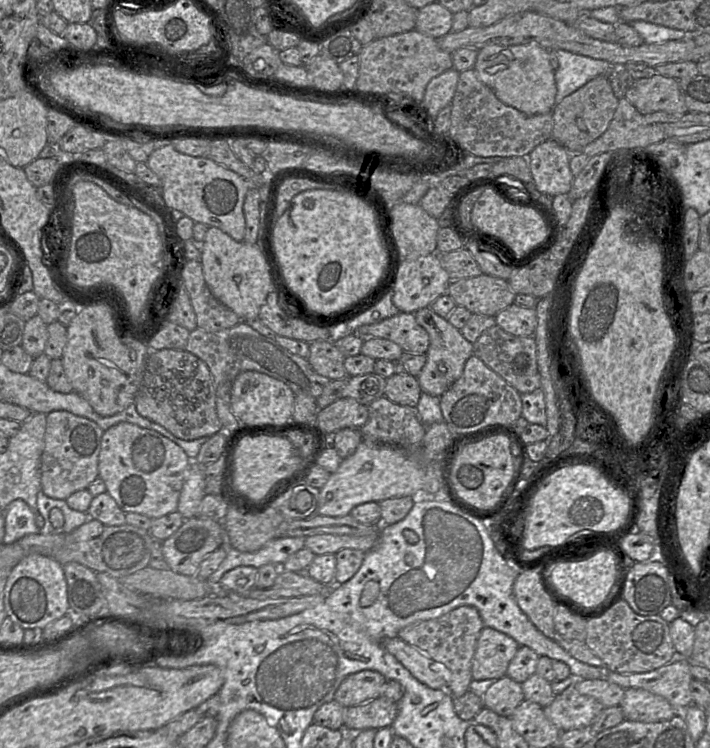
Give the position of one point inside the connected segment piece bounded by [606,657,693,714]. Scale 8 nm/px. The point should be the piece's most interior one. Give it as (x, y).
(672, 681)

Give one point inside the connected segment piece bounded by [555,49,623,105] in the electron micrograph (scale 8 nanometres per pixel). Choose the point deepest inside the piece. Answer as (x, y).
(574, 71)

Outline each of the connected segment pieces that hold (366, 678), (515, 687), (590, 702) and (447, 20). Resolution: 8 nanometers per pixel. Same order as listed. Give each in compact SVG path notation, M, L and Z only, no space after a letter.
M362 670L347 676L338 687L334 699L344 708L379 698L385 691L387 678L377 671Z
M507 675L496 680L484 693L483 706L498 715L510 717L524 700L521 683Z
M572 684L543 708L546 717L563 732L591 726L604 707L595 698L579 693Z
M439 2L419 9L415 29L435 39L452 31L453 13Z

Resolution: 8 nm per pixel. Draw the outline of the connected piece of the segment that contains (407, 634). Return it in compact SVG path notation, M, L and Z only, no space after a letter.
M462 605L440 617L407 625L398 632L397 637L416 646L433 660L444 664L451 672L446 690L453 697L460 697L470 690L469 685L473 680L472 658L483 627L478 610L470 605Z

